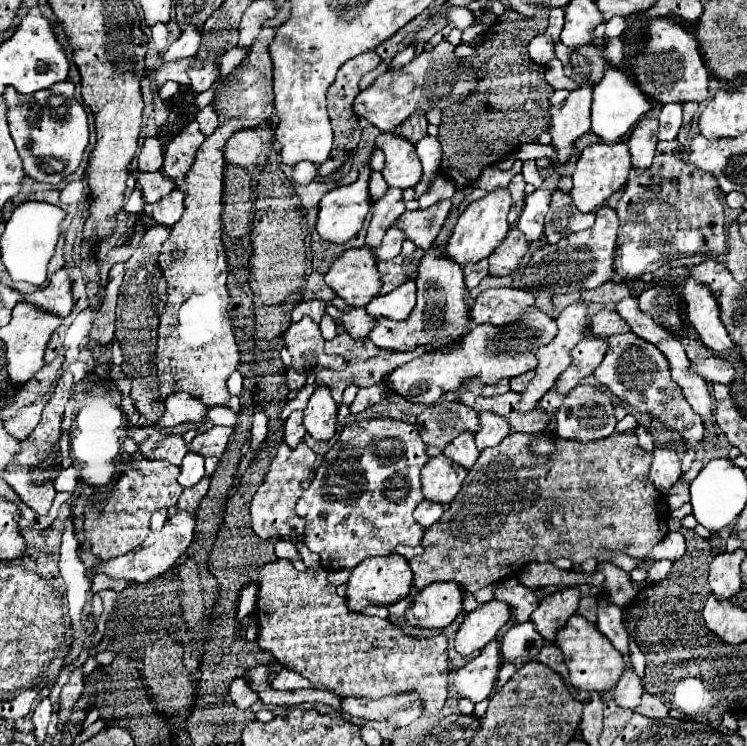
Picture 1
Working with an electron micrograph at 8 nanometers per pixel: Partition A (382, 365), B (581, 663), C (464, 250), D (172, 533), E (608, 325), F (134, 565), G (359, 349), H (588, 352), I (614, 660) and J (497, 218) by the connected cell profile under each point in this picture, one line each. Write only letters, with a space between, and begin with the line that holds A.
A G
B I
C J
D F
E
H

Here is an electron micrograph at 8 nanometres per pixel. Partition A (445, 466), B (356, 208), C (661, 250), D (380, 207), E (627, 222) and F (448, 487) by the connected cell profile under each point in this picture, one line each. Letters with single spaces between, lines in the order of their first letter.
A F
B
C E
D

